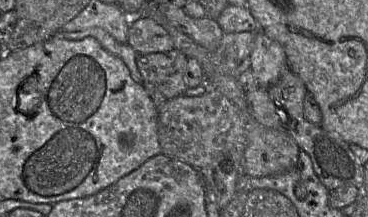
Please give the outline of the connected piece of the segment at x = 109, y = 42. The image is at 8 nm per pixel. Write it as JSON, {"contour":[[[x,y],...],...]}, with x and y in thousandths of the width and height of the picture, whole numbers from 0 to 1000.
{"contour":[[[250,124],[223,143],[166,147],[158,143],[149,171],[220,184],[234,171],[255,171],[296,240],[326,263],[348,309],[359,364],[389,392],[389,359],[372,313],[370,253],[372,240],[351,207],[351,198],[323,198],[293,147],[269,124]]]}

